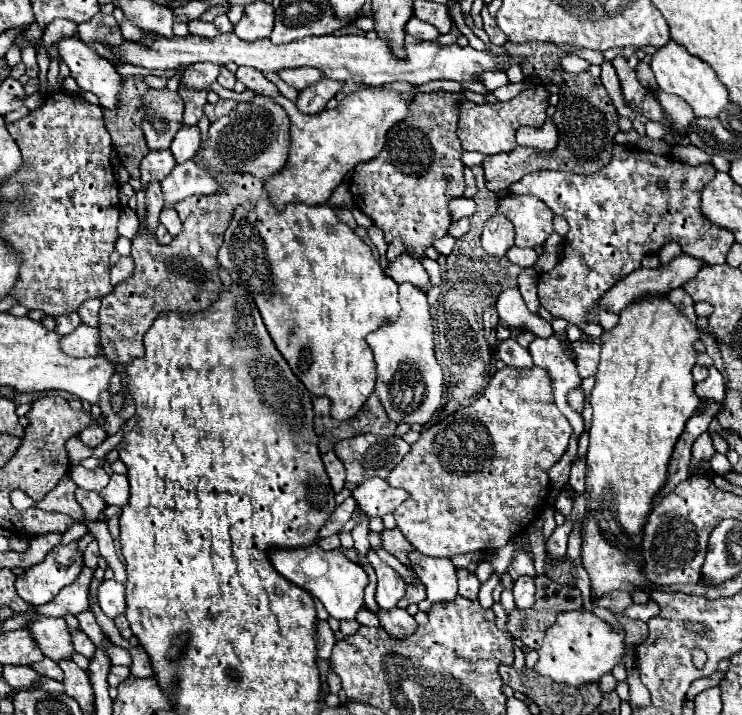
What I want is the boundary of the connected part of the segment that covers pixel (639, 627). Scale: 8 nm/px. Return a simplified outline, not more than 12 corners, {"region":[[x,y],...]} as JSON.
{"region":[[613,614],[625,630],[625,643],[637,646],[647,638],[646,622]]}

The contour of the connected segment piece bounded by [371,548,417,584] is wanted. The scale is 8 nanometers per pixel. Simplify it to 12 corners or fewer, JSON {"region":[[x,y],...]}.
{"region":[[371,548],[381,560],[395,569],[407,584],[417,575],[383,548]]}

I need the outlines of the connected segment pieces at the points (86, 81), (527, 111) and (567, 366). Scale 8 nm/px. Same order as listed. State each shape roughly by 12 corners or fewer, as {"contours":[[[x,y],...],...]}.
{"contours":[[[79,36],[57,42],[81,90],[117,106],[121,74]],[[543,86],[509,102],[463,102],[459,140],[493,156],[547,118]],[[551,322],[553,336],[529,344],[535,366],[547,370],[557,408],[575,434],[585,420],[567,394],[581,386],[569,322]]]}

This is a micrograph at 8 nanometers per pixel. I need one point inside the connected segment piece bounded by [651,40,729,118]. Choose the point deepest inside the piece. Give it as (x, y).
(677, 72)

